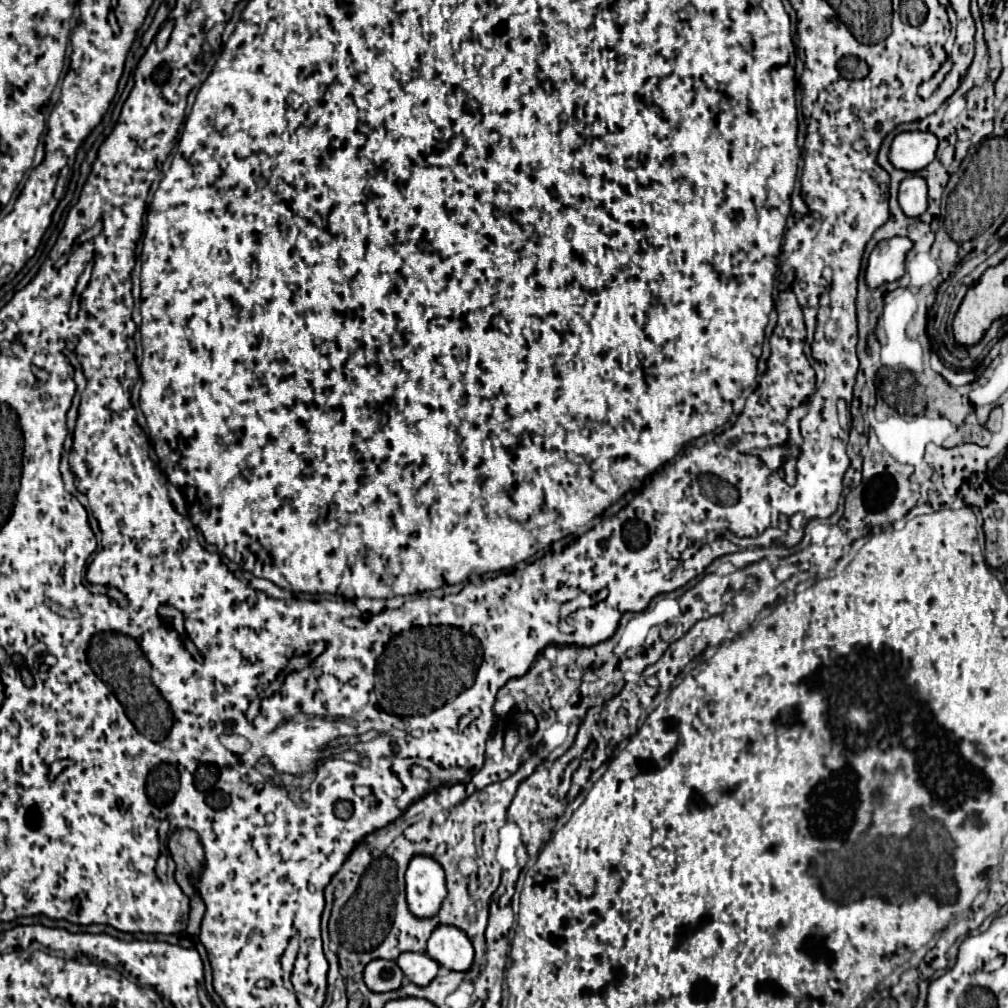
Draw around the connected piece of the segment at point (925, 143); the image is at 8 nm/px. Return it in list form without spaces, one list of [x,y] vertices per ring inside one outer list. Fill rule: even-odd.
[[[901,132],[895,136],[889,160],[895,168],[917,172],[933,162],[937,152],[937,136],[931,132]]]

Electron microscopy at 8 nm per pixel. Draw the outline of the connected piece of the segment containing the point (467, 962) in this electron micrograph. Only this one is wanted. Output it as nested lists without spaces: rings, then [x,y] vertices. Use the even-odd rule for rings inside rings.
[[[439,926],[427,942],[427,956],[445,970],[467,972],[473,966],[475,952],[471,940],[459,928]]]

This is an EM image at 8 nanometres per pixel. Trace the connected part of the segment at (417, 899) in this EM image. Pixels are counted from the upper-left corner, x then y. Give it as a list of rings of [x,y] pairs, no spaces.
[[[415,856],[405,874],[409,912],[417,918],[431,918],[447,896],[445,872],[429,856]]]

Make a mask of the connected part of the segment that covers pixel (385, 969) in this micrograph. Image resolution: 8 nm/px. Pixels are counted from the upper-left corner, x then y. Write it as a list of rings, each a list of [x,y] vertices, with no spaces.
[[[373,960],[365,968],[365,984],[371,992],[391,992],[399,990],[403,972],[397,962],[391,960]]]

